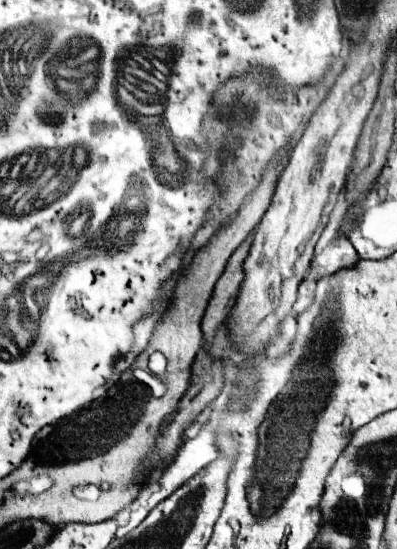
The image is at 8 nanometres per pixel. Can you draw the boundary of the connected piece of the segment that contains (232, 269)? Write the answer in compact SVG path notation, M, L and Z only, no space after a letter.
M254 232L230 256L220 280L214 286L214 294L210 298L206 314L202 318L202 332L204 332L206 340L210 340L214 336L216 328L228 318L228 314L236 302L238 290L240 290L242 278L244 278L244 260L246 260L246 252L250 252L250 242L254 242Z

